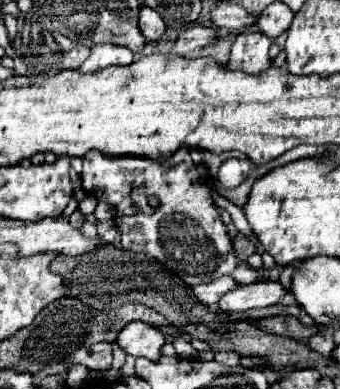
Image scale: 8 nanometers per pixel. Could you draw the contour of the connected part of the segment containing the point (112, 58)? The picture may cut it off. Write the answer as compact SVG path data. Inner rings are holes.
M95 44L91 46L89 58L79 66L79 70L93 70L93 66L111 66L111 64L131 64L135 60L133 52L115 46L115 44Z

